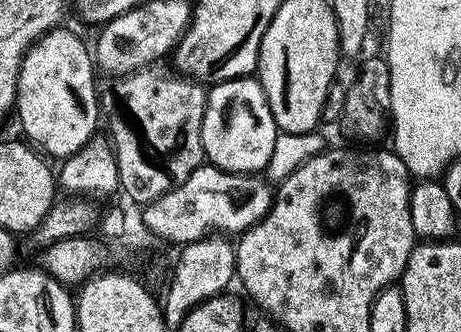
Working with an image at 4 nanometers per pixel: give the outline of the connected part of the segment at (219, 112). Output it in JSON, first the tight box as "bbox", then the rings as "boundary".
{"bbox":[202,76,278,175],"boundary":[[[256,76],[221,81],[208,90],[202,121],[202,147],[206,158],[217,168],[242,175],[260,174],[269,164],[271,151],[275,151],[278,132],[271,107]]]}

